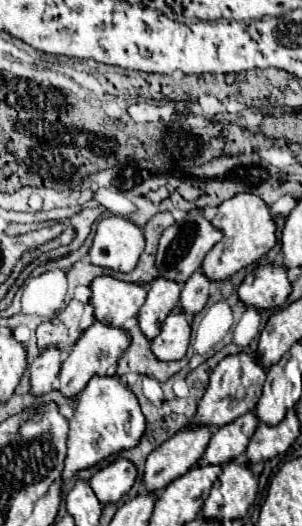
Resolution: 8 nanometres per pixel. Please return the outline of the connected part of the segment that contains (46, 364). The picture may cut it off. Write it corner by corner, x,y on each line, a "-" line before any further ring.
46,346
30,366
32,394
38,396
50,392
60,374
60,366
62,366
62,350
58,346

